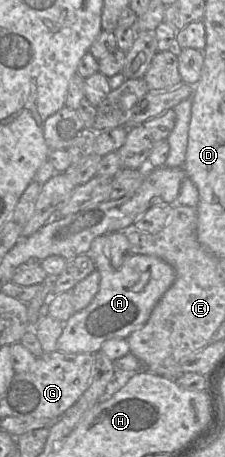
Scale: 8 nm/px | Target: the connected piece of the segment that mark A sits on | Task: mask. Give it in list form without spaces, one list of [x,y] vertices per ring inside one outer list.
[[[107,234],[92,241],[89,254],[101,276],[100,287],[91,303],[64,323],[64,330],[57,340],[57,350],[64,353],[95,354],[106,340],[127,339],[147,322],[154,306],[176,278],[171,265],[151,255],[132,254],[121,268],[114,269],[108,256]]]

